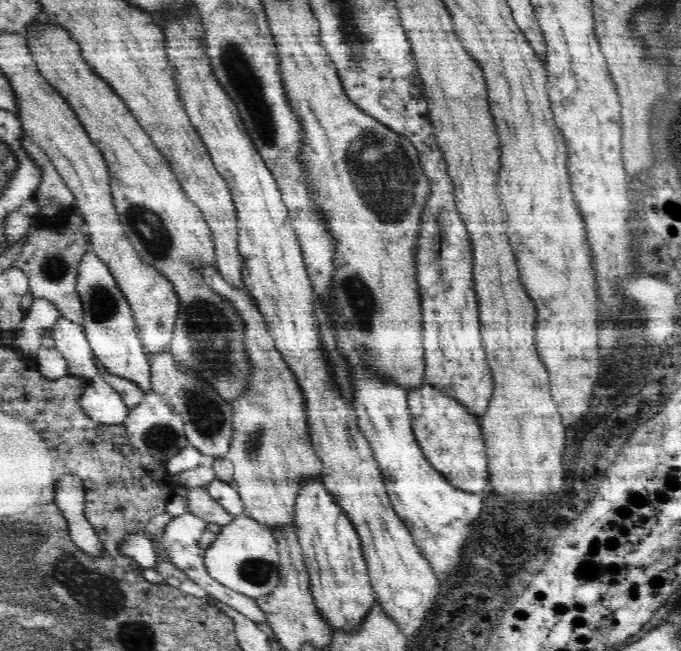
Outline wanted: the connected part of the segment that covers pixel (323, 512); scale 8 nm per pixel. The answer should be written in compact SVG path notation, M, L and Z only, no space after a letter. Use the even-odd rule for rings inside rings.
M319 476L301 480L294 508L293 525L309 573L315 606L334 631L351 633L368 618L376 602L358 533Z

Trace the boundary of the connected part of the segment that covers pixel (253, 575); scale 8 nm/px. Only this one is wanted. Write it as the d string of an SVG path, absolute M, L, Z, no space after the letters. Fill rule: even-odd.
M235 517L222 527L214 543L205 550L205 566L209 576L223 586L247 597L271 596L280 583L279 548L272 531L250 517Z

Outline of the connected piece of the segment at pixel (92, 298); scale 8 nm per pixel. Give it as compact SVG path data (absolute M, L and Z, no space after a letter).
M92 251L84 253L79 262L76 290L84 309L81 325L94 356L98 357L110 374L131 380L144 391L144 394L152 391L148 354L138 336L134 313L108 265Z

